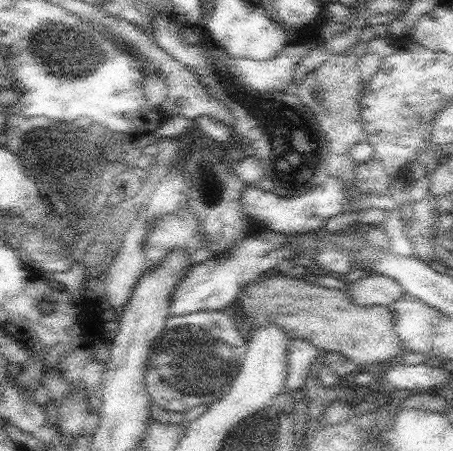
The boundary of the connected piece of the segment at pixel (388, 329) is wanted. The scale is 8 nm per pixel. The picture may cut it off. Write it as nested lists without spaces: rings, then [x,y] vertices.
[[[260,278],[247,284],[231,304],[238,318],[245,318],[249,331],[277,324],[292,338],[305,338],[321,353],[338,352],[364,368],[371,364],[386,364],[403,352],[403,344],[394,330],[395,316],[389,306],[356,306],[348,291],[319,286],[313,279]]]

